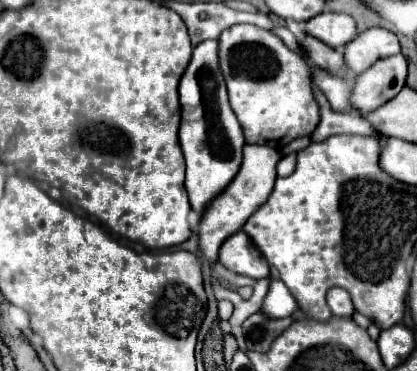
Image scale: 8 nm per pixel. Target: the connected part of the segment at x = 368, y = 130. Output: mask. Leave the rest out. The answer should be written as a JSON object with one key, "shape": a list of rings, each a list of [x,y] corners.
{"shape":[[[314,87],[314,95],[322,109],[320,125],[312,133],[312,141],[324,141],[328,135],[340,135],[340,133],[356,133],[356,135],[372,135],[372,125],[364,121],[356,111],[352,113],[334,113],[326,101],[326,97]]]}

